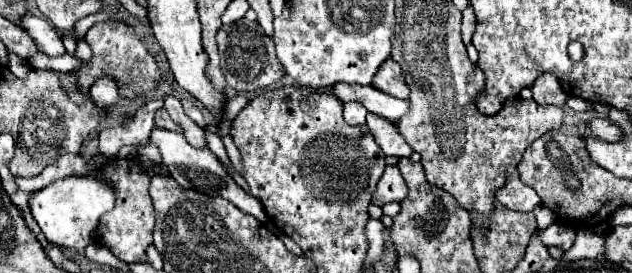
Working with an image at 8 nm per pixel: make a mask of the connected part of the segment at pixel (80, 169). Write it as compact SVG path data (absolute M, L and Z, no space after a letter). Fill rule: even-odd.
M62 155L54 163L50 163L38 177L34 179L16 177L16 183L22 191L38 191L38 189L44 189L48 183L52 183L54 179L60 179L72 173L74 175L86 173L86 161L80 155Z

